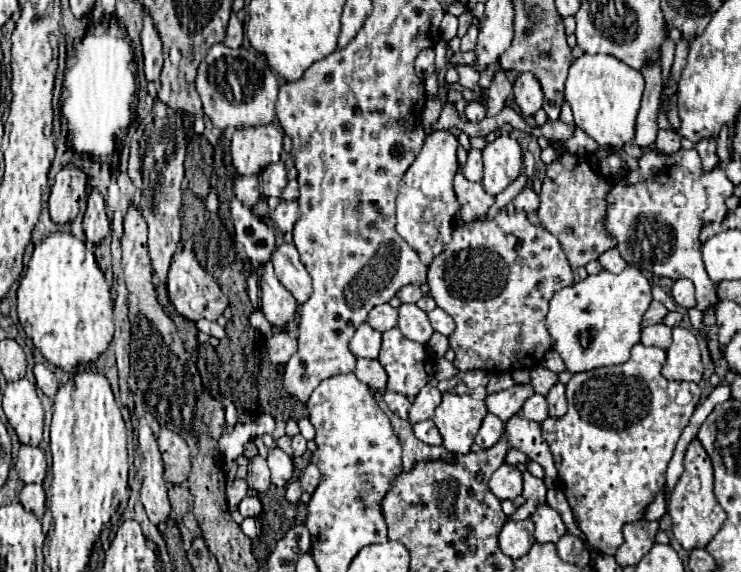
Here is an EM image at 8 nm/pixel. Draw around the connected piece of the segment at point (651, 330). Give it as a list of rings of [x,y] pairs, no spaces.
[[[663,322],[643,328],[641,344],[643,344],[643,346],[657,346],[657,348],[667,350],[667,348],[671,346],[671,328],[665,326]]]

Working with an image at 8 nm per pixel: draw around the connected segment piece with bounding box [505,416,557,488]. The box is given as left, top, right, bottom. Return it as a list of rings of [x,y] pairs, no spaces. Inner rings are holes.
[[[513,416],[505,424],[505,434],[513,448],[521,450],[523,454],[527,454],[529,460],[543,466],[545,484],[547,484],[547,488],[553,488],[555,480],[557,480],[557,468],[553,464],[553,456],[549,452],[547,442],[541,438],[541,426],[537,422],[525,420],[521,416]]]

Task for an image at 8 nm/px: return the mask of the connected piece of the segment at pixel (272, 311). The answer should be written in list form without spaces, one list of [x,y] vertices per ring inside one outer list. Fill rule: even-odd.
[[[271,262],[263,264],[259,268],[259,286],[261,286],[261,310],[265,318],[285,332],[283,328],[295,318],[297,314],[297,300],[293,298],[291,292],[287,292],[277,276],[273,274]]]

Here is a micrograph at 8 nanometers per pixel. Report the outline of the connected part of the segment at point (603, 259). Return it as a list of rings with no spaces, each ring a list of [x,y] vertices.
[[[611,248],[611,250],[607,250],[605,254],[601,254],[599,256],[599,262],[601,262],[601,266],[605,268],[605,270],[609,270],[609,272],[623,272],[625,270],[625,266],[627,266],[627,262],[621,258],[621,254],[619,254],[619,250],[617,248]]]

